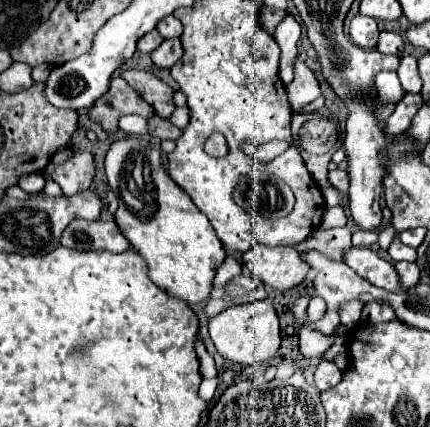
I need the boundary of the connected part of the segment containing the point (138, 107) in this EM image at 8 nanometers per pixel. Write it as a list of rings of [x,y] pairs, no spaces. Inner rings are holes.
[[[114,78],[110,84],[110,90],[100,98],[100,102],[94,104],[90,110],[90,118],[102,126],[106,132],[119,130],[118,121],[126,114],[140,114],[144,118],[154,116],[154,108],[138,96],[136,90],[122,78]]]

